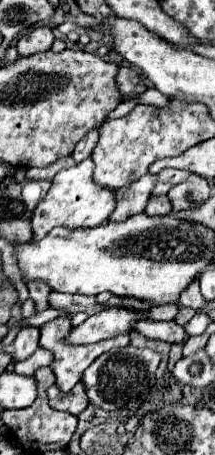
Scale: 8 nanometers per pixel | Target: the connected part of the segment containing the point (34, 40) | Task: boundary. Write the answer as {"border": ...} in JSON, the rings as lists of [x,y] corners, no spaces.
{"border":[[[37,27],[37,29],[29,31],[25,37],[19,39],[17,53],[21,57],[27,57],[27,55],[49,51],[53,41],[55,41],[55,35],[53,35],[53,31],[49,27]]]}

